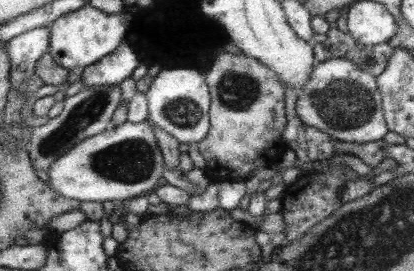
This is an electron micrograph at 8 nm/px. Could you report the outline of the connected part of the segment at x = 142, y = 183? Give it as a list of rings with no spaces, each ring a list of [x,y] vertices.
[[[125,121],[121,126],[112,126],[105,133],[100,133],[91,138],[79,142],[72,149],[65,151],[63,156],[51,163],[49,182],[53,190],[67,198],[87,202],[105,202],[105,200],[124,201],[141,195],[150,194],[159,184],[159,178],[163,177],[165,165],[164,155],[160,150],[160,144],[156,142],[155,131],[148,122]]]

